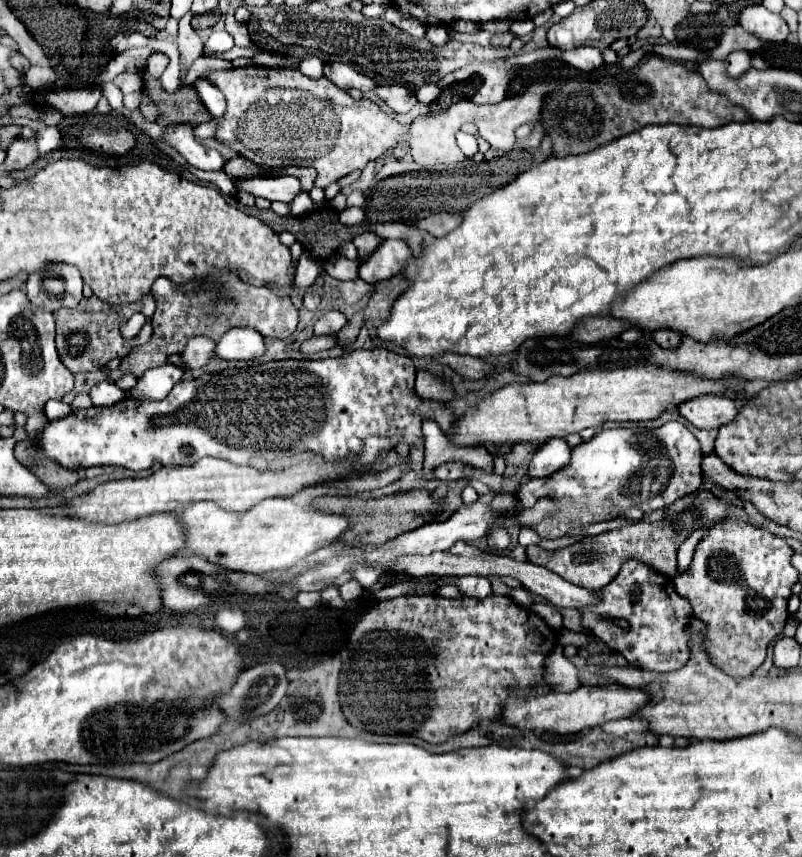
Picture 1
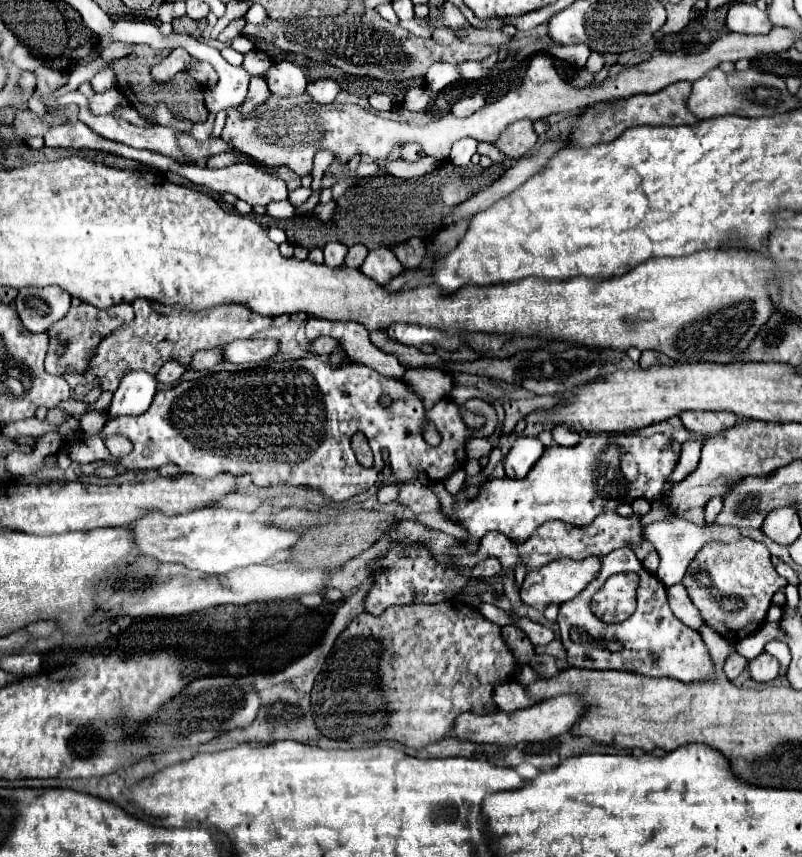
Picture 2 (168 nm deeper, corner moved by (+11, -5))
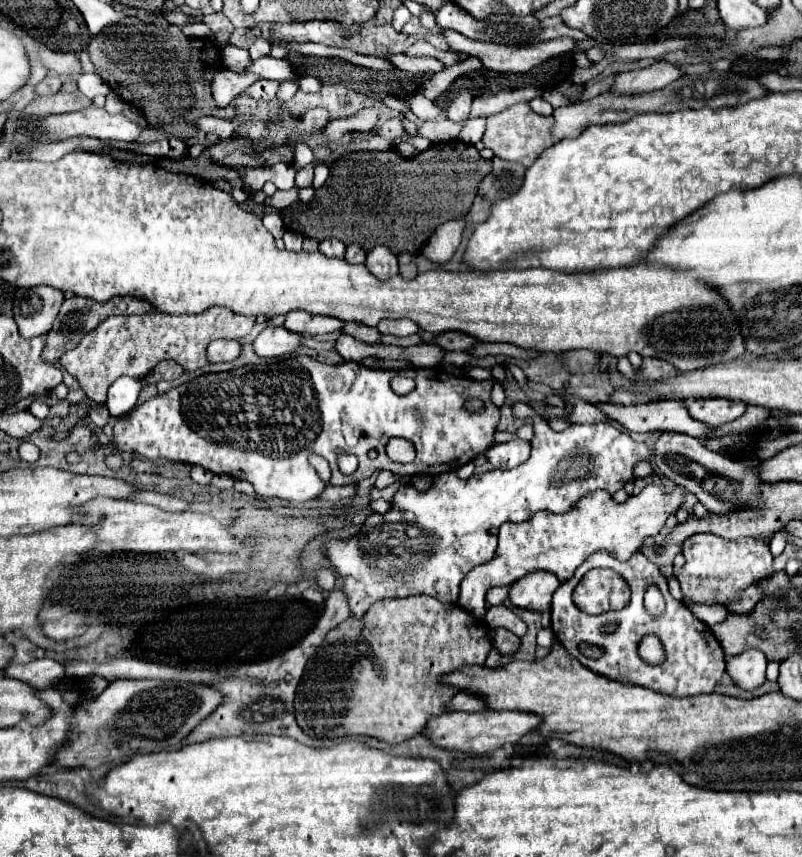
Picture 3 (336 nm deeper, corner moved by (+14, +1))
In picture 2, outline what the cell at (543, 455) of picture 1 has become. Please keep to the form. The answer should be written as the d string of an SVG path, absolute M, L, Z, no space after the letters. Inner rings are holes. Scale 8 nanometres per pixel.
M518 437L504 459L506 477L524 479L536 465L536 461L544 455L544 449L546 447L536 437Z

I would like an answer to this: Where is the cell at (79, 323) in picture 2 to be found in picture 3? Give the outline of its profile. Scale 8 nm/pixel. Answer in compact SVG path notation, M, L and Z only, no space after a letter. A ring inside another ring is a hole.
M73 297L67 299L53 323L53 329L45 335L43 359L55 363L63 353L77 347L81 337L105 321L109 315L123 315L127 309L123 297L113 297L107 303L97 303L93 299Z

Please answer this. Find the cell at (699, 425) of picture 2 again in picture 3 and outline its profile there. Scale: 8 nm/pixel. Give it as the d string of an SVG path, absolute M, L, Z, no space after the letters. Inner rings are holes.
M707 397L707 399L687 399L687 409L689 413L711 425L711 427L721 427L723 423L735 421L737 417L741 417L747 409L747 405L743 401L727 401L725 397Z

